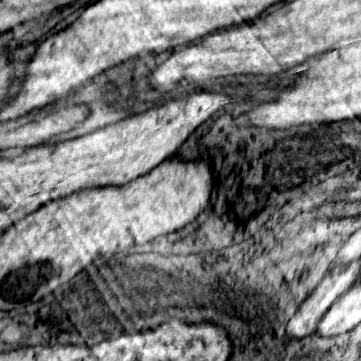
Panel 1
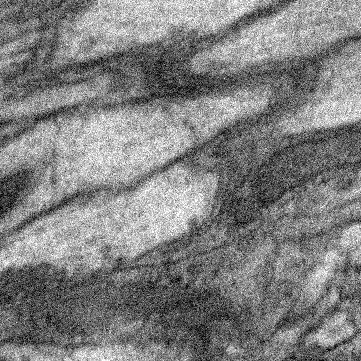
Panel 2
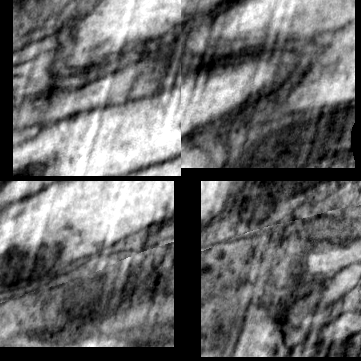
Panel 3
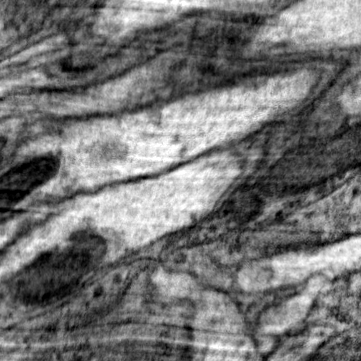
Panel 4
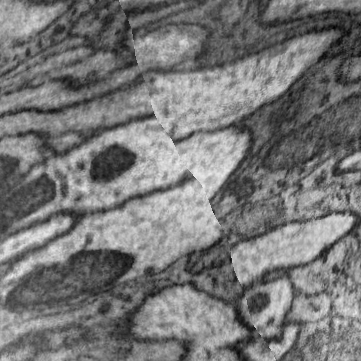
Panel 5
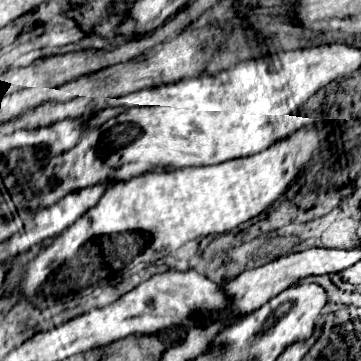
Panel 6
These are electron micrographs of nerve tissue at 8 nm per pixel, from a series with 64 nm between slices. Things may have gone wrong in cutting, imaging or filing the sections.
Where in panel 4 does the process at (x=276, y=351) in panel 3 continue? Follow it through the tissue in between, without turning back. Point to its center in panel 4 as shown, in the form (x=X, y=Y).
(x=222, y=352)

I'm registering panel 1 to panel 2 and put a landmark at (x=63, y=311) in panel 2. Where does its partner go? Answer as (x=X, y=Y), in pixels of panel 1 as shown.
(x=82, y=311)

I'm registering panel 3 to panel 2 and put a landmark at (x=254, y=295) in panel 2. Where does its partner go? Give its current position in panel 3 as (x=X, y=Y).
(x=286, y=284)

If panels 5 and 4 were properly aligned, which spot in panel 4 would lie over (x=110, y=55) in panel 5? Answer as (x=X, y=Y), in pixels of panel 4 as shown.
(x=99, y=40)

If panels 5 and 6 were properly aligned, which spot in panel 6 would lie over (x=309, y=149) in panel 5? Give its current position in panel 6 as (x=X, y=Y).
(x=346, y=176)

